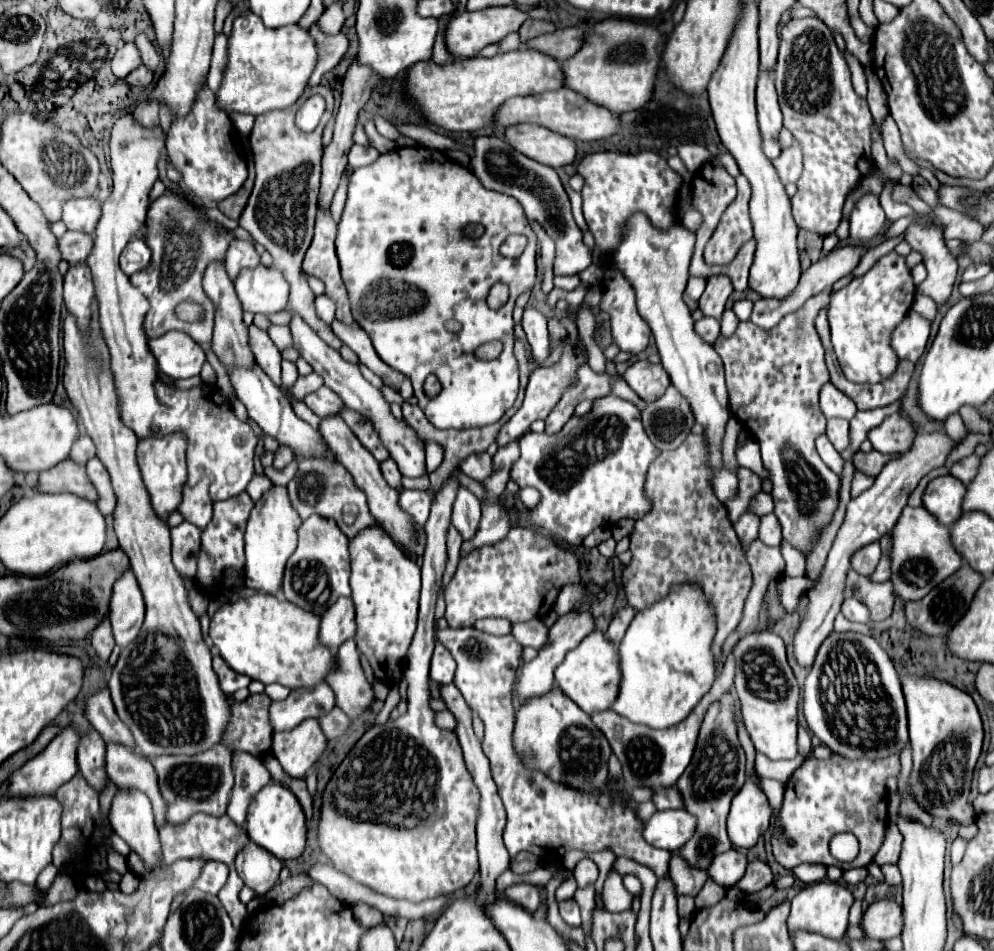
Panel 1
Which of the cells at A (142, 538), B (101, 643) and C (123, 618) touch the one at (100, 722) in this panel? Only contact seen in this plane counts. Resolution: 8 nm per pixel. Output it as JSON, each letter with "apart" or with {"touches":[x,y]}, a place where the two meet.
{"A":{"touches":[121,720]},"B":"apart","C":"apart"}

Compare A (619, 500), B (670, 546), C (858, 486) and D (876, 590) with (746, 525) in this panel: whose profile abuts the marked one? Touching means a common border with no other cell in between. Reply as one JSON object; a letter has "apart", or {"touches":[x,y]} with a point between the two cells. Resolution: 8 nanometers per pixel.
{"A":"apart","B":{"touches":[737,536]},"C":"apart","D":"apart"}

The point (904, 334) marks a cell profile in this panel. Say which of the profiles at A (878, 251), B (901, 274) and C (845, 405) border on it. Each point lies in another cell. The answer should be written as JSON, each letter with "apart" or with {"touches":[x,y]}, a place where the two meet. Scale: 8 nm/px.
{"A":"apart","B":{"touches":[894,331]},"C":"apart"}

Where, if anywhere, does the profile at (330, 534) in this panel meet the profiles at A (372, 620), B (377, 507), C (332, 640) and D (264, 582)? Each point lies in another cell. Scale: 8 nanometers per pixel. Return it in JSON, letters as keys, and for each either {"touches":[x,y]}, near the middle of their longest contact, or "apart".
{"A":{"touches":[350,568]},"B":"apart","C":{"touches":[335,602]},"D":{"touches":[289,557]}}

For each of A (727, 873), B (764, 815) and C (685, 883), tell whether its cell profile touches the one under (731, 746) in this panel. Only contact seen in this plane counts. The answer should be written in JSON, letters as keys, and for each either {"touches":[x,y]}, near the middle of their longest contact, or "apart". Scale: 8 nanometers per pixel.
{"A":{"touches":[715,855]},"B":{"touches":[728,813]},"C":{"touches":[690,863]}}

